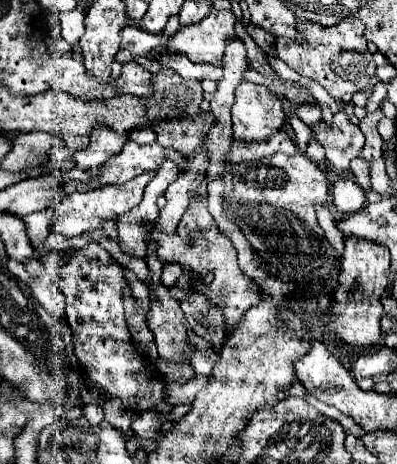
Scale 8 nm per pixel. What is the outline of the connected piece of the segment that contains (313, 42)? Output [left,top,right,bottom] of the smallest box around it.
[276,19,376,99]

